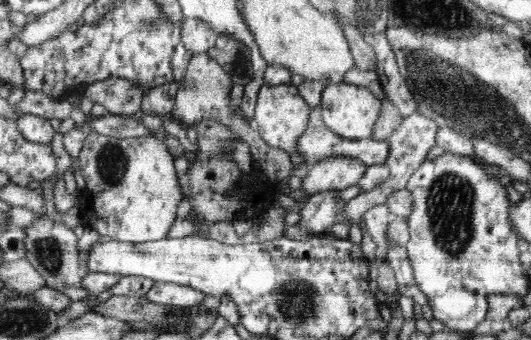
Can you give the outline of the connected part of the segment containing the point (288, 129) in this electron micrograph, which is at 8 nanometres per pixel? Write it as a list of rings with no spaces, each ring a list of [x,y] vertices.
[[[291,82],[261,86],[257,95],[253,119],[258,123],[259,133],[266,143],[274,148],[285,150],[294,167],[299,167],[305,162],[296,149],[296,142],[308,128],[308,116],[310,116],[309,104],[298,92],[298,87],[292,85]]]

